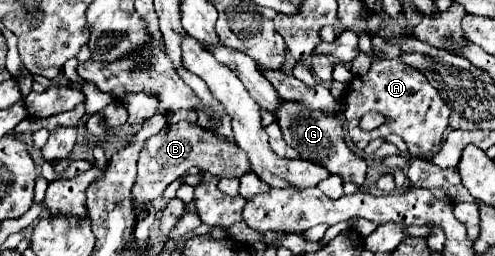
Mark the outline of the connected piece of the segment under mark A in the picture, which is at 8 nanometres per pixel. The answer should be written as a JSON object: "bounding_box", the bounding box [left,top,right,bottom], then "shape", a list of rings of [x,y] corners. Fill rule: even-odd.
{"bounding_box":[342,33,450,157],"shape":[[[358,33],[358,39],[360,39],[358,41],[360,51],[370,55],[372,65],[370,65],[370,71],[366,75],[356,75],[346,85],[346,93],[344,93],[346,109],[342,111],[342,115],[346,119],[348,137],[352,139],[352,143],[358,149],[364,149],[368,145],[368,141],[396,133],[406,141],[412,157],[430,157],[430,153],[438,151],[438,145],[442,141],[442,133],[448,127],[450,107],[442,101],[440,93],[428,83],[428,79],[418,69],[410,69],[408,65],[402,63],[400,57],[378,59],[370,47],[368,33]],[[370,111],[384,115],[386,121],[374,131],[364,131],[360,127],[360,119],[362,119],[362,115],[366,115]]]}

